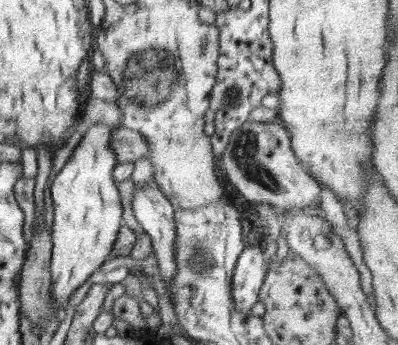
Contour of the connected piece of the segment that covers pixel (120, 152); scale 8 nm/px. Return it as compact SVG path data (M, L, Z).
M126 127L116 128L112 132L110 147L117 162L133 163L140 158L148 158L148 144L141 132Z

